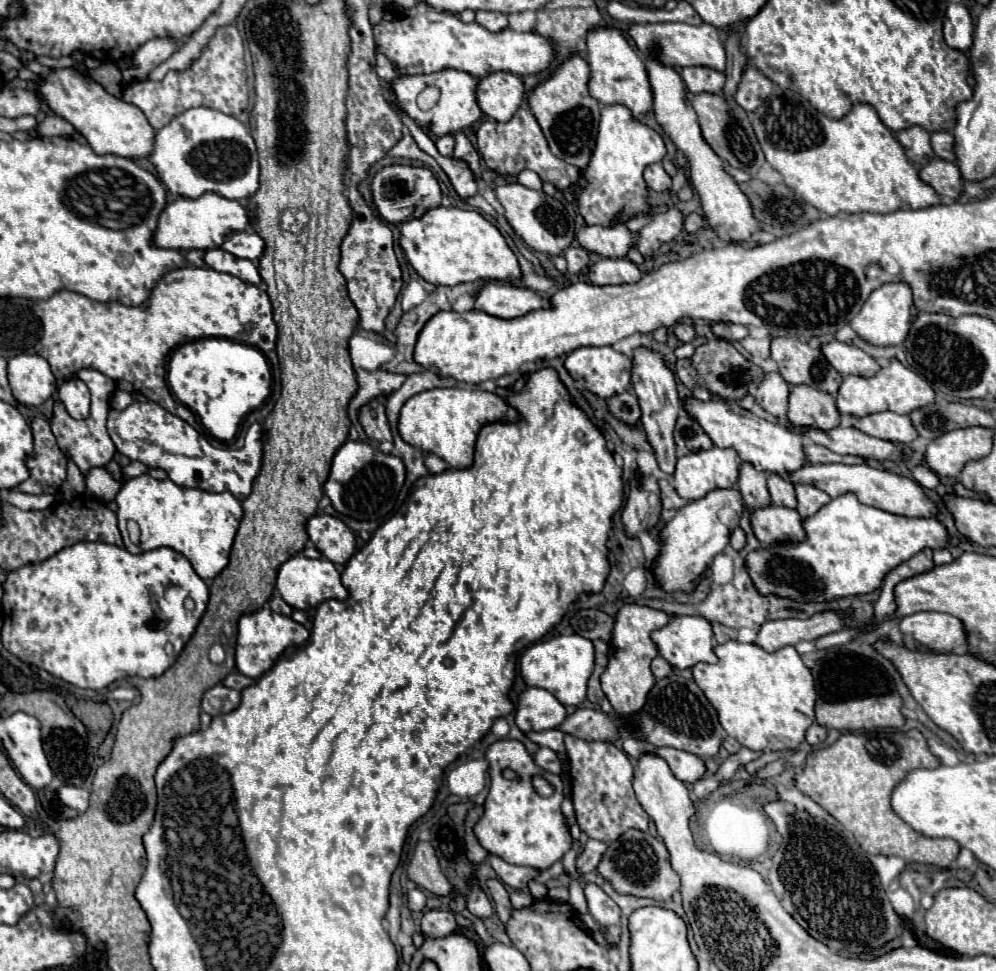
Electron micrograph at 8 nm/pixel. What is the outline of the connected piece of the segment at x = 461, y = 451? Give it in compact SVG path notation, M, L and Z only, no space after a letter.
M441 387L413 395L399 411L399 435L409 445L435 453L453 469L467 469L473 463L473 451L477 433L485 423L493 421L515 421L517 411L505 403L503 397L481 391L481 389L461 389L461 387Z

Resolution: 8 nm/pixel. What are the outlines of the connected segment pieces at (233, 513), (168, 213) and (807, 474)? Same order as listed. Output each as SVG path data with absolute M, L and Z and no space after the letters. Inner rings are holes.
M145 473L141 477L137 477L137 479L125 481L121 491L115 497L115 503L117 503L119 531L121 531L125 549L129 553L145 553L145 551L159 549L159 547L171 547L171 549L175 549L177 553L181 553L181 555L185 555L189 559L189 563L193 565L195 573L201 579L217 577L223 571L225 563L229 563L229 549L233 545L239 521L243 517L241 501L237 501L231 493L227 493L227 491L225 493L207 493L207 491L201 491L201 489L183 489L183 487L177 487L175 483L171 483L169 479L157 481L157 479L153 479L151 475ZM129 519L133 519L141 529L141 539L139 539L141 543L139 545L135 545L129 539L129 531L127 531L127 521Z
M205 193L197 199L181 197L169 203L159 217L153 243L157 247L177 249L177 251L191 251L191 249L207 251L207 249L221 247L229 235L247 229L249 229L249 211L241 201L231 201L217 193Z
M807 463L805 467L801 467L801 471L795 471L791 475L783 475L787 481L791 483L809 483L819 487L821 491L825 491L829 497L839 497L843 493L853 493L857 495L857 499L865 505L889 511L893 515L903 515L903 517L937 517L939 515L939 507L933 499L929 499L923 491L923 487L905 477L905 475L897 475L891 473L887 469L877 469L871 465L811 465Z

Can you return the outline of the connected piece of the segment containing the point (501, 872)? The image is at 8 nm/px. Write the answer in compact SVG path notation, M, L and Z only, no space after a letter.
M489 857L489 861L491 861L493 869L497 871L499 879L501 879L505 885L517 889L517 891L529 891L529 889L527 889L527 883L529 883L533 877L539 875L539 869L535 869L535 867L509 865L509 863L505 863L503 859L497 859L497 857Z

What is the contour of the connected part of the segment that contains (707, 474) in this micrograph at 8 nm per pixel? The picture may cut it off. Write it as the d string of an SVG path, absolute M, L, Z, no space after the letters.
M711 447L709 451L697 451L693 455L679 457L677 469L675 469L675 475L673 475L673 487L683 499L689 499L689 501L701 499L709 491L733 487L739 479L739 465L741 465L741 461L737 459L737 453L733 449Z

